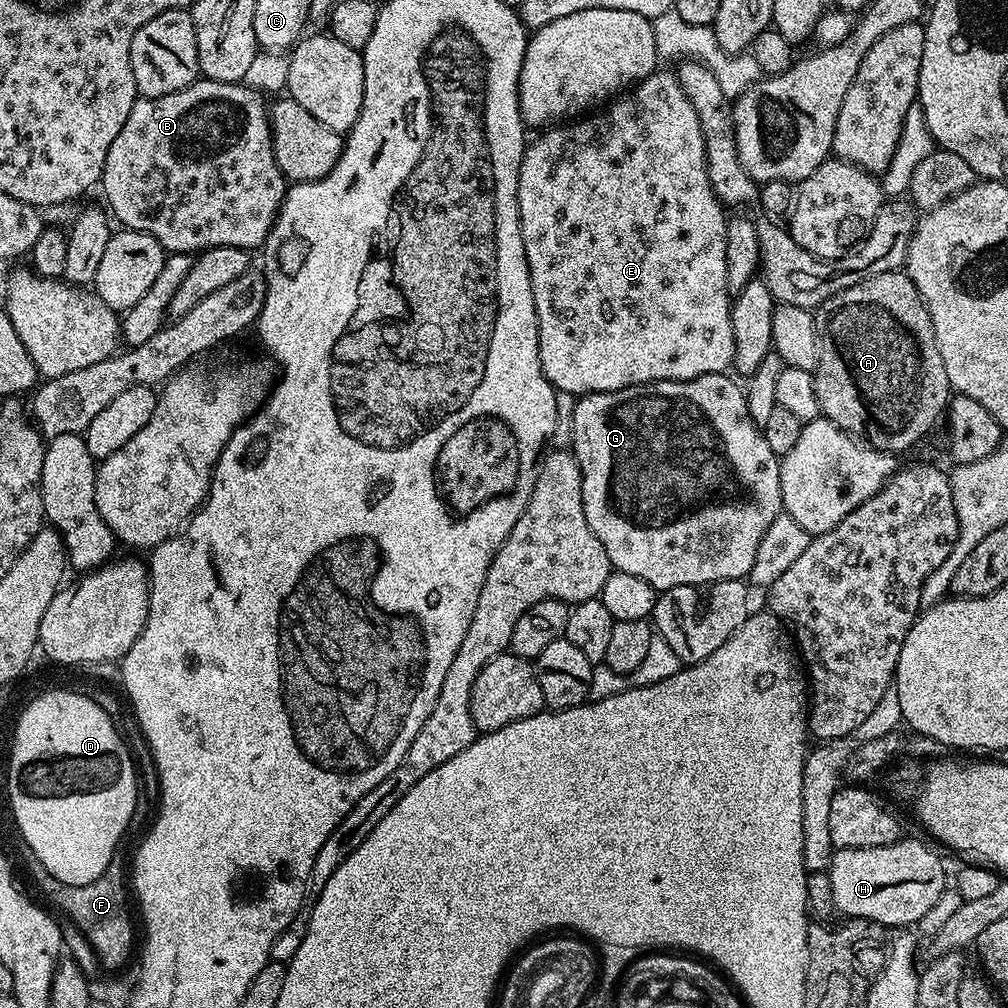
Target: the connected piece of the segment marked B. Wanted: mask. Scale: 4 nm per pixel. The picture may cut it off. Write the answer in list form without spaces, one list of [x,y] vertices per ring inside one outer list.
[[[197,78],[190,86],[186,86],[182,90],[178,90],[174,94],[166,94],[165,96],[159,96],[153,100],[147,98],[137,99],[136,104],[130,110],[130,118],[126,118],[126,126],[122,126],[122,130],[118,130],[118,138],[114,138],[113,144],[110,146],[110,154],[106,154],[106,162],[104,163],[104,174],[102,177],[102,189],[104,188],[104,196],[108,199],[107,207],[110,209],[111,215],[116,216],[121,220],[125,229],[134,232],[145,232],[150,234],[161,244],[165,253],[171,254],[173,252],[187,252],[189,254],[199,254],[206,248],[221,248],[222,246],[234,246],[235,248],[243,248],[245,250],[253,250],[265,243],[268,238],[268,231],[272,228],[272,223],[276,221],[276,216],[280,212],[280,204],[284,200],[284,193],[286,191],[286,181],[282,170],[276,165],[276,159],[274,158],[274,150],[272,149],[272,129],[270,127],[270,108],[266,103],[264,105],[265,97],[261,95],[259,91],[253,88],[248,88],[243,82],[237,82],[235,84],[227,84],[226,82],[218,82],[217,80],[210,80],[207,78]]]

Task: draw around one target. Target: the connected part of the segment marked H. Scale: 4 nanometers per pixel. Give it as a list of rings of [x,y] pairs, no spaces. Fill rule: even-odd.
[[[907,838],[886,846],[836,849],[826,879],[832,887],[832,900],[844,918],[871,920],[888,930],[903,924],[919,925],[946,887],[939,854],[931,852],[922,841]]]

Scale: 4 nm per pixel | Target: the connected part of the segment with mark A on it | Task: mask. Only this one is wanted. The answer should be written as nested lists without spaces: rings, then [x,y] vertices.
[[[897,270],[895,272],[874,274],[854,286],[834,294],[825,304],[815,309],[814,319],[816,321],[816,334],[820,341],[820,349],[818,350],[816,371],[812,373],[812,377],[814,378],[814,394],[818,394],[820,416],[825,420],[834,422],[849,436],[867,442],[880,452],[901,454],[900,452],[906,451],[907,448],[914,447],[935,426],[936,419],[939,416],[941,419],[945,415],[950,399],[950,389],[946,378],[946,366],[942,363],[942,350],[938,350],[938,342],[934,334],[934,326],[930,322],[930,314],[926,310],[924,300],[918,294],[918,290],[908,276],[907,271]]]

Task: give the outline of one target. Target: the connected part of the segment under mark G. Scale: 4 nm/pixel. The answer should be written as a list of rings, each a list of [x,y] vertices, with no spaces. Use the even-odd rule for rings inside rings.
[[[723,372],[706,374],[693,380],[659,380],[649,384],[635,384],[613,392],[586,392],[577,399],[573,408],[573,436],[571,451],[576,457],[582,474],[582,510],[586,510],[586,522],[590,530],[602,542],[613,569],[642,578],[650,582],[657,593],[674,586],[694,584],[707,586],[717,580],[744,580],[754,566],[754,554],[758,554],[758,542],[766,534],[766,526],[781,515],[782,488],[780,482],[780,461],[770,450],[761,429],[750,418],[748,398],[743,387],[735,384],[731,375]]]

